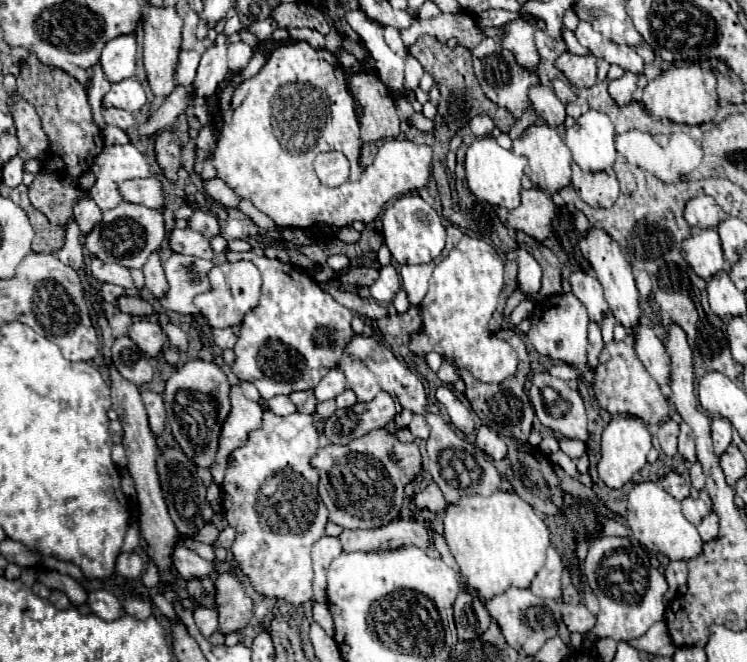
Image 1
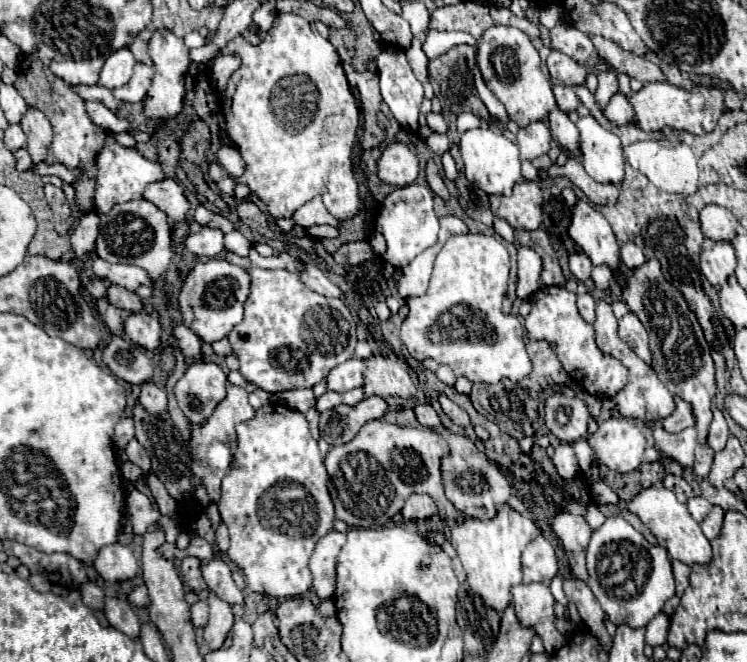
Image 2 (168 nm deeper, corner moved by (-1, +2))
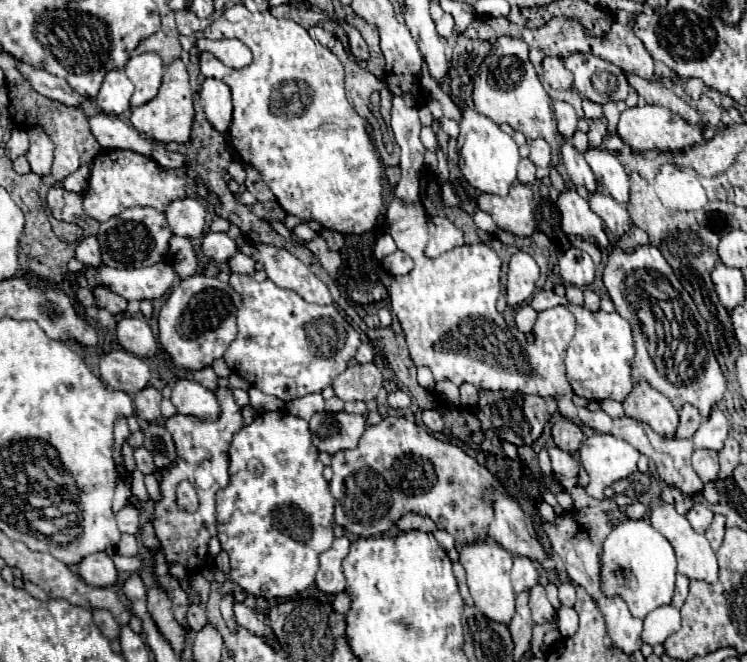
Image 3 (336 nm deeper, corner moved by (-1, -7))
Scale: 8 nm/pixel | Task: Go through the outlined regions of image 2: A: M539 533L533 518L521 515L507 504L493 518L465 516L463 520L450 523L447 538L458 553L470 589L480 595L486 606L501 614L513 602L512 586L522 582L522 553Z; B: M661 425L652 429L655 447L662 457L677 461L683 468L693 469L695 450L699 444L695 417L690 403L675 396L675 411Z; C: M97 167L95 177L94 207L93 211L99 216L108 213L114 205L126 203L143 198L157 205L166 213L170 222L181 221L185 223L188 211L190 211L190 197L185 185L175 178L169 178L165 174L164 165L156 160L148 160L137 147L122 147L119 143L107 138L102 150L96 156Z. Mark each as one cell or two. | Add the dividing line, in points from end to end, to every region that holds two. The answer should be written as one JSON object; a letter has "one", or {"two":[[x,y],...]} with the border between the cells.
{"A":"one","B":{"two":[[662,425],[669,432],[675,432],[691,425],[694,426]]},"C":{"two":[[167,177],[148,184],[142,193],[143,197]]}}

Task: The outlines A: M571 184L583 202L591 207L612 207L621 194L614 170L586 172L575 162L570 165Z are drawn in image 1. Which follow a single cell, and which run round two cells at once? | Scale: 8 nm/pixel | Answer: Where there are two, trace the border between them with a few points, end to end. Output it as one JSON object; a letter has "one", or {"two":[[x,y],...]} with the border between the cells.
{"A":"one"}

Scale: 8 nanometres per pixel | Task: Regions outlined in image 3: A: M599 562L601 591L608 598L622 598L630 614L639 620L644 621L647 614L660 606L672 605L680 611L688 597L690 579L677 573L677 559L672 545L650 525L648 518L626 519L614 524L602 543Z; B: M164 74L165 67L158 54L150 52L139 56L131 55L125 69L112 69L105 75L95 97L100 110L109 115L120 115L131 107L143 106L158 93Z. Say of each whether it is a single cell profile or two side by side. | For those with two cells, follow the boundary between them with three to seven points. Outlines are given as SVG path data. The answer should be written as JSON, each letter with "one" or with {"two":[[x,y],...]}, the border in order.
{"A":{"two":[[676,572],[674,575],[674,591],[670,601],[671,604]]},"B":{"two":[[125,69],[125,75],[134,87],[129,99],[131,106]]}}

